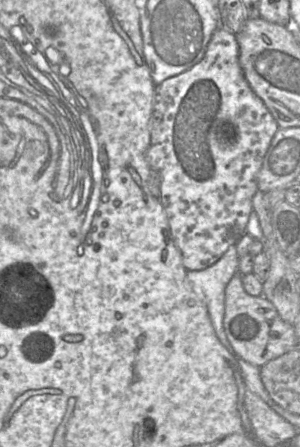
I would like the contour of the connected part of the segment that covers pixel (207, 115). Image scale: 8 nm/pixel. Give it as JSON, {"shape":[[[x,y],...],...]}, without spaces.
{"shape":[[[220,26],[213,33],[213,35],[208,43],[208,46],[207,46],[207,49],[206,49],[206,52],[205,52],[203,58],[197,64],[195,64],[189,70],[187,70],[179,75],[176,75],[174,77],[168,78],[156,86],[155,92],[154,92],[154,101],[153,101],[153,106],[152,106],[151,119],[150,119],[149,146],[147,148],[146,156],[147,156],[147,160],[148,160],[150,168],[155,169],[161,177],[160,205],[161,205],[162,209],[164,210],[164,215],[165,215],[165,218],[166,218],[167,223],[169,225],[172,239],[174,241],[175,246],[177,247],[177,249],[180,252],[181,260],[182,260],[182,263],[183,263],[183,266],[185,267],[185,269],[191,270],[191,271],[199,271],[199,270],[203,270],[203,269],[210,267],[211,265],[216,263],[222,257],[222,255],[228,250],[228,248],[230,246],[235,245],[238,242],[238,240],[242,237],[242,235],[245,234],[246,226],[247,226],[247,223],[249,220],[249,216],[253,210],[253,205],[252,205],[253,196],[256,193],[256,191],[258,190],[257,173],[262,166],[266,152],[271,144],[271,141],[272,141],[274,135],[276,134],[278,128],[279,128],[279,126],[278,126],[276,120],[274,119],[274,117],[272,116],[271,112],[268,110],[268,108],[266,107],[264,102],[253,92],[253,90],[251,89],[249,83],[247,82],[247,80],[244,76],[243,70],[242,70],[240,63],[239,63],[239,45],[237,42],[236,34],[232,33],[228,29],[224,28],[223,26]]]}

